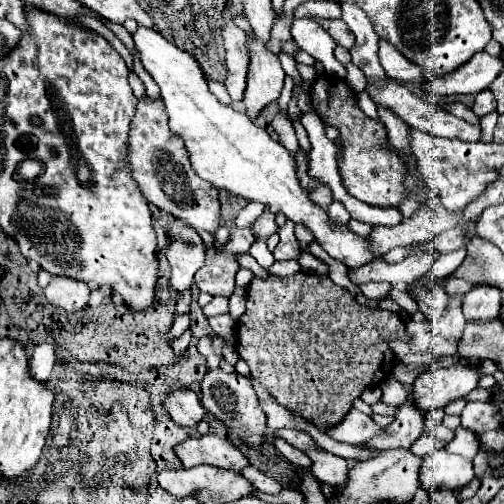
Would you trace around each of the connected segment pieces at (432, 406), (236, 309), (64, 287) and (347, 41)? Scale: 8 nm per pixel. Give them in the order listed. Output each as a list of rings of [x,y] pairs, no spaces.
[[[458,362],[450,368],[426,370],[410,386],[408,398],[424,414],[446,408],[450,402],[464,398],[470,390],[478,386],[480,372],[468,362]]]
[[[236,288],[234,290],[234,294],[230,296],[230,304],[228,304],[228,308],[230,308],[230,316],[238,322],[238,318],[244,314],[244,302],[246,302],[246,290],[244,288]]]
[[[56,276],[44,290],[48,302],[66,312],[78,312],[86,306],[90,298],[90,288],[86,282]]]
[[[316,20],[320,26],[324,26],[330,36],[344,48],[352,48],[354,46],[354,34],[350,32],[350,28],[342,22],[342,20]]]

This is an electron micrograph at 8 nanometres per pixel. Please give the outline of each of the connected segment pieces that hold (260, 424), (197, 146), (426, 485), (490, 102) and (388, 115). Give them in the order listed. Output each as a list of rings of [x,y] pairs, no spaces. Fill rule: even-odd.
[[[222,368],[206,372],[206,376],[202,378],[202,406],[216,416],[230,432],[234,432],[238,438],[242,438],[246,442],[248,448],[254,450],[262,450],[266,436],[266,414],[258,404],[258,396],[250,384],[248,378],[236,374],[236,372],[226,372]]]
[[[138,26],[132,40],[142,66],[162,92],[162,100],[170,114],[170,132],[184,140],[190,164],[200,178],[208,180],[218,190],[244,198],[246,202],[260,202],[268,212],[284,214],[294,224],[304,224],[318,244],[348,268],[360,268],[382,258],[372,252],[368,236],[354,234],[346,224],[332,224],[328,210],[310,200],[310,190],[300,186],[296,176],[292,154],[280,142],[272,140],[268,132],[258,128],[246,114],[220,104],[220,100],[208,90],[206,76],[192,54],[176,48],[160,32],[146,26]]]
[[[436,450],[428,454],[420,466],[420,482],[424,490],[430,490],[434,484],[458,488],[468,484],[472,478],[474,478],[472,462],[462,456],[454,456],[446,450]]]
[[[484,90],[482,94],[476,96],[476,102],[474,102],[472,110],[474,110],[474,114],[478,118],[482,118],[482,116],[486,116],[486,114],[496,110],[496,102],[494,102],[494,96],[490,94],[490,90]]]
[[[378,106],[378,114],[382,118],[382,122],[386,124],[388,128],[388,142],[402,154],[410,154],[410,142],[408,142],[408,124],[398,118],[396,114],[392,114],[390,110]]]

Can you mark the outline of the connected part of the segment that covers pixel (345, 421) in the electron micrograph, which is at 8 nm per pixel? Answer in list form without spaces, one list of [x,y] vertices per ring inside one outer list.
[[[352,408],[336,426],[328,428],[326,434],[338,442],[360,446],[366,440],[370,440],[372,436],[382,434],[382,428],[378,424],[374,424],[374,420],[370,416],[366,416],[364,412]]]

